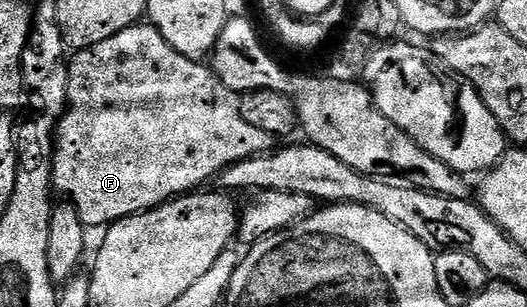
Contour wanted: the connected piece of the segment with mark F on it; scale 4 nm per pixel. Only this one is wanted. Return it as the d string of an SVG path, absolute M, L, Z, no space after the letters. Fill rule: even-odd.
M136 24L125 28L125 32L117 32L117 36L109 36L109 40L101 40L101 44L93 44L93 48L87 48L87 54L76 53L72 58L67 67L67 108L57 122L59 139L54 139L53 142L53 186L58 193L60 190L67 197L64 199L75 207L83 225L88 228L106 228L117 220L140 214L142 210L151 210L162 202L170 202L180 194L198 191L202 182L207 182L210 178L211 181L218 179L219 173L225 168L246 158L268 153L272 149L271 134L256 128L254 124L249 124L249 120L241 116L240 95L225 88L215 71L202 61L181 56L181 52L174 50L165 40L165 36L161 36L161 32L157 32L150 24Z

